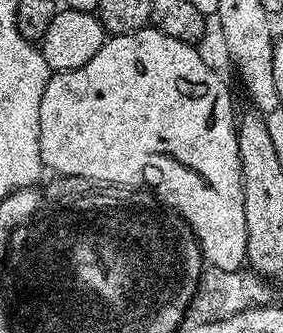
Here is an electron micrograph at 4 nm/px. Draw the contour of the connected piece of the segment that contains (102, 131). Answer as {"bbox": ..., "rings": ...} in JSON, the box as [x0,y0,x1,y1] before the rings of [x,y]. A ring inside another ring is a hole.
{"bbox":[39,24,247,272],"rings":[[[151,24],[130,34],[112,35],[101,45],[99,52],[95,52],[95,56],[87,60],[85,66],[74,70],[62,70],[50,77],[43,92],[43,100],[39,104],[39,152],[42,154],[43,166],[50,171],[53,169],[52,173],[57,176],[87,176],[113,188],[151,188],[152,193],[156,194],[164,205],[180,214],[185,223],[193,229],[193,234],[201,246],[204,261],[208,265],[224,268],[227,272],[242,269],[246,265],[247,220],[243,212],[243,184],[237,139],[238,115],[233,114],[233,98],[219,74],[200,58],[196,45],[175,40],[175,36],[167,36]]]}

